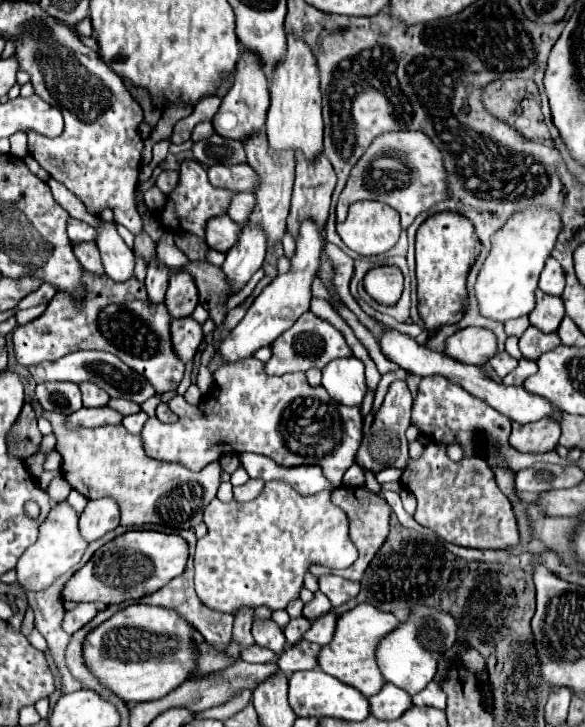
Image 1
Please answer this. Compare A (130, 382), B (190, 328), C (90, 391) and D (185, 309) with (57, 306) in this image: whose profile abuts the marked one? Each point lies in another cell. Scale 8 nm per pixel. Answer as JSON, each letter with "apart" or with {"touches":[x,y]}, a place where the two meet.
{"A":{"touches":[107,352]},"B":{"touches":[173,345]},"C":"apart","D":{"touches":[167,309]}}

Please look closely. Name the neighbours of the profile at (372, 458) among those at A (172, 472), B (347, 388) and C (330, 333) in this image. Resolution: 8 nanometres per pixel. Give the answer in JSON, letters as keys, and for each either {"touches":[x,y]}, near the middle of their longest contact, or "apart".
{"A":"apart","B":"apart","C":"apart"}

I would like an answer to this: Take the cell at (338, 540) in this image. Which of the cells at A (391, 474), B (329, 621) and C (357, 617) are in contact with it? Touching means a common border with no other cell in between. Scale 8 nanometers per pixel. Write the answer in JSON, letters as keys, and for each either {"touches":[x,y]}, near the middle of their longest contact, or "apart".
{"A":"apart","B":"apart","C":"apart"}

